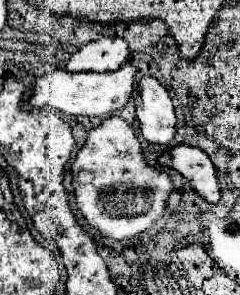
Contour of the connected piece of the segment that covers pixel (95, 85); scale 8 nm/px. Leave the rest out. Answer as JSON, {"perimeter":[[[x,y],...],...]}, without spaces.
{"perimeter":[[[130,62],[124,64],[124,68],[118,68],[116,72],[108,72],[108,74],[98,74],[98,72],[72,74],[72,72],[56,68],[50,74],[40,76],[36,80],[36,86],[34,86],[34,92],[28,100],[28,104],[32,108],[42,108],[42,110],[46,110],[46,106],[50,106],[64,114],[106,116],[106,114],[112,114],[112,112],[124,108],[124,104],[130,98],[132,86],[134,86],[134,74],[136,74],[136,68]]]}

